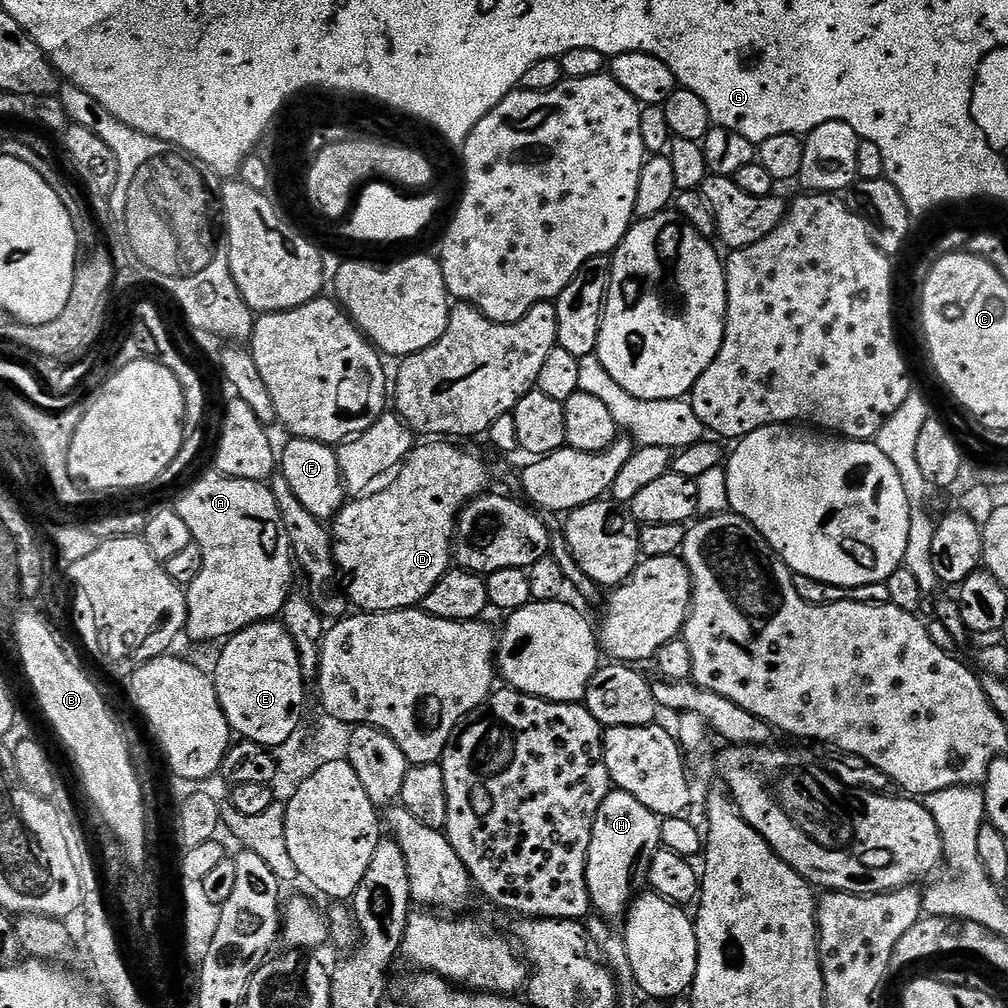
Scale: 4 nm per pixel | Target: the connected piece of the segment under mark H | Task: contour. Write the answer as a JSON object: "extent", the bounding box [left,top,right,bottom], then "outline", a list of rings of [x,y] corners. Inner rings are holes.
{"extent":[586,790,662,918],"outline":[[[619,790],[609,791],[594,818],[586,866],[588,893],[592,899],[592,908],[599,915],[605,918],[623,917],[632,901],[647,885],[650,862],[662,846],[660,821],[661,817],[646,810],[646,806],[642,806],[642,802],[630,794]]]}

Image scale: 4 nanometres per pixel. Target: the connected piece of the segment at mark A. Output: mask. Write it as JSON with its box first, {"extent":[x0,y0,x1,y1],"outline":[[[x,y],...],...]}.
{"extent":[174,474,294,642],"outline":[[[211,474],[196,480],[184,492],[184,497],[174,504],[176,512],[182,514],[186,526],[190,526],[190,534],[198,547],[202,550],[202,574],[194,578],[192,584],[187,585],[186,595],[188,598],[188,617],[184,623],[184,632],[192,640],[217,640],[223,642],[229,636],[238,634],[243,628],[249,628],[251,624],[260,624],[263,620],[276,620],[284,611],[284,604],[289,598],[292,584],[292,568],[294,572],[294,557],[292,555],[292,544],[288,541],[286,530],[282,526],[282,514],[278,510],[278,502],[274,502],[274,494],[267,483],[258,480],[236,480],[232,476],[221,476]]]}

